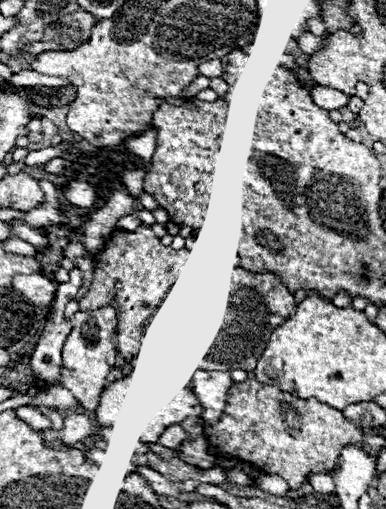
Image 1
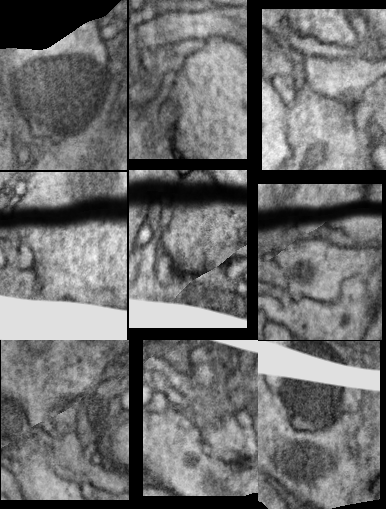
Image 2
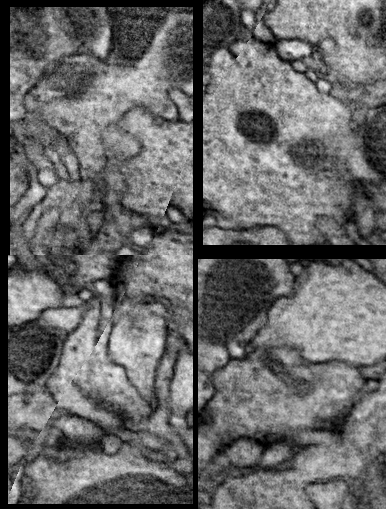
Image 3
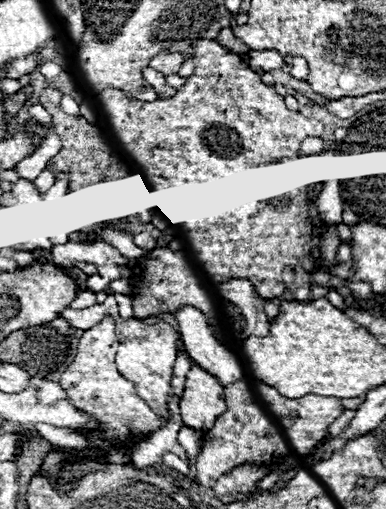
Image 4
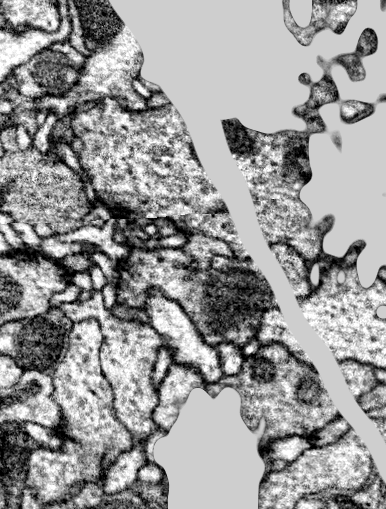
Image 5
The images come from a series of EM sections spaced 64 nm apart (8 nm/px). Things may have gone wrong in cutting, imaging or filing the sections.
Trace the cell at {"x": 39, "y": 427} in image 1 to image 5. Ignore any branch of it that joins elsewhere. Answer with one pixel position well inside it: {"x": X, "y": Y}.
{"x": 50, "y": 439}

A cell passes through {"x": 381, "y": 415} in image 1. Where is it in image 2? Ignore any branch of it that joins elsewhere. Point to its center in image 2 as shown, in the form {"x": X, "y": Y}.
{"x": 285, "y": 84}

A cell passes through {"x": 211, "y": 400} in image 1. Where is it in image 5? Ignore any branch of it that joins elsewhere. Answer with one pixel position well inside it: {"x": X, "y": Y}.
{"x": 179, "y": 334}

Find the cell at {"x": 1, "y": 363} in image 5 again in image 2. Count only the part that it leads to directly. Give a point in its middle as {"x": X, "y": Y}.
{"x": 351, "y": 398}

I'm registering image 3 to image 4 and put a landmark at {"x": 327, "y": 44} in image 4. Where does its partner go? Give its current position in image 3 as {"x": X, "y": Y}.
{"x": 360, "y": 26}

